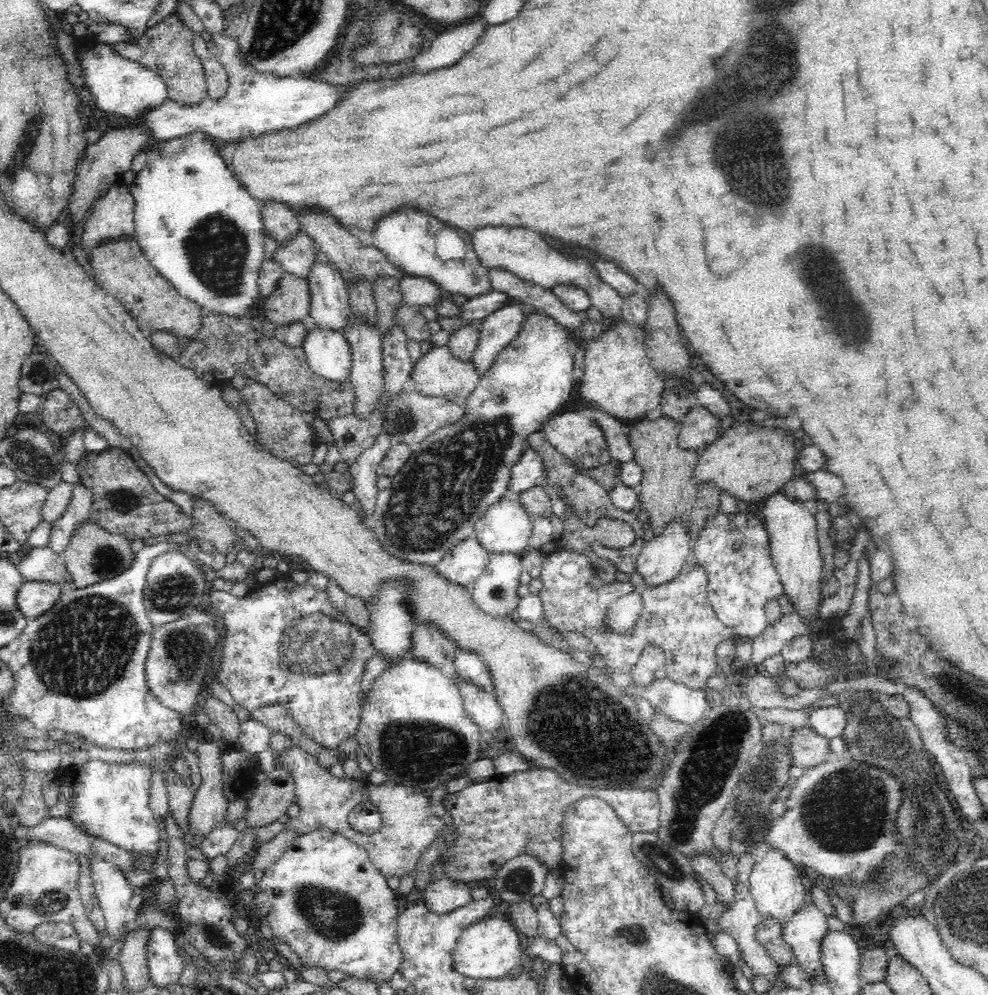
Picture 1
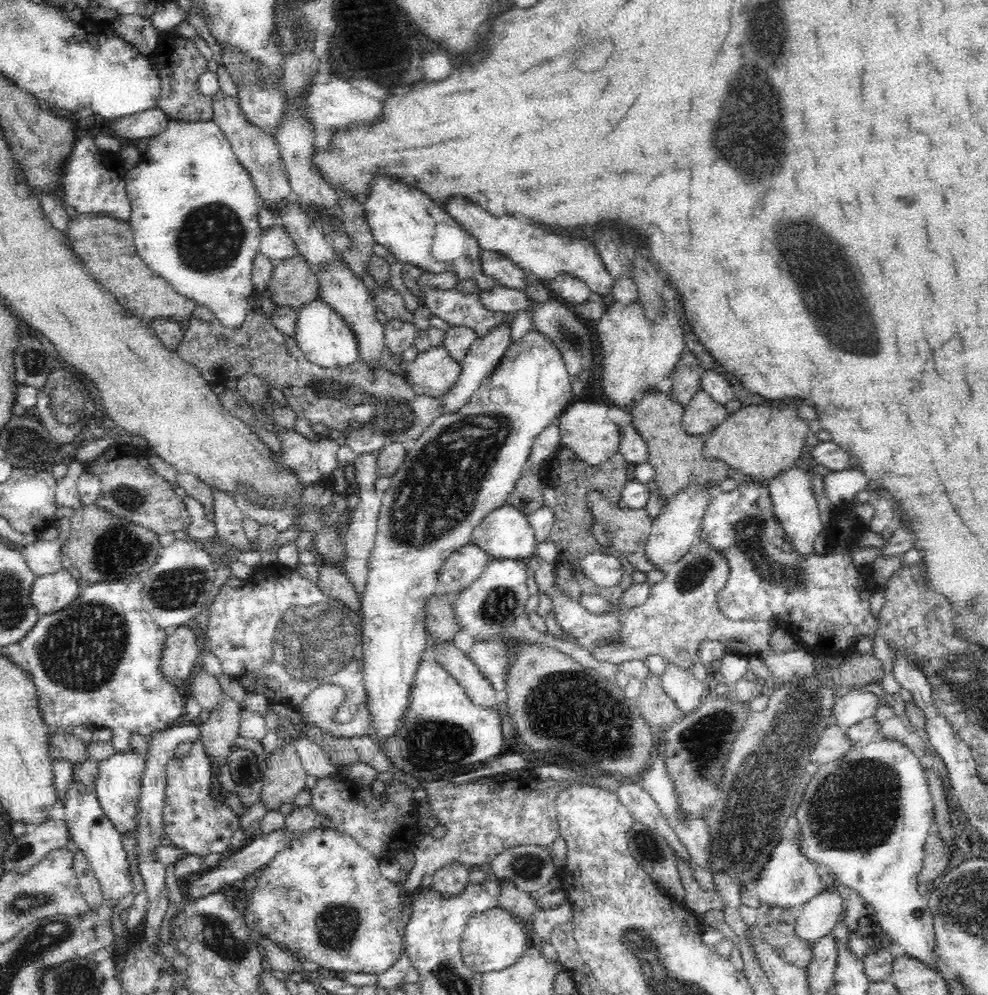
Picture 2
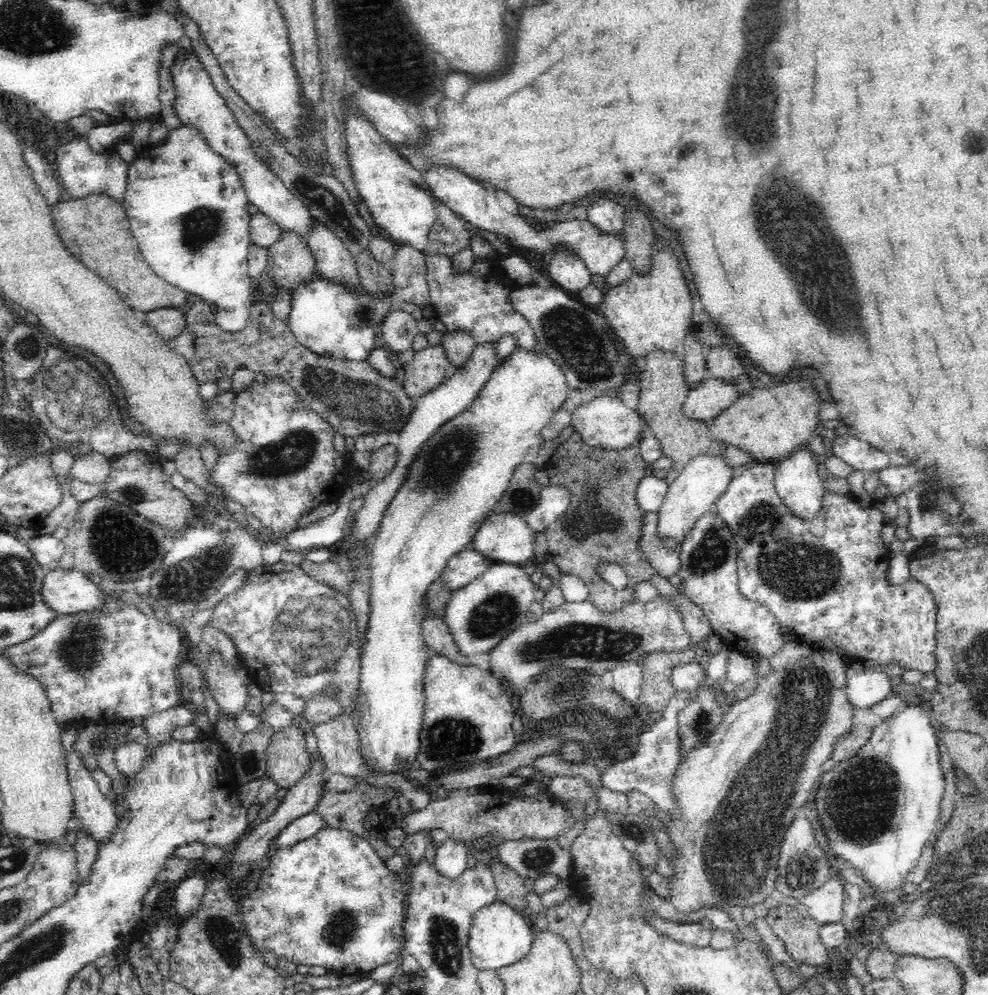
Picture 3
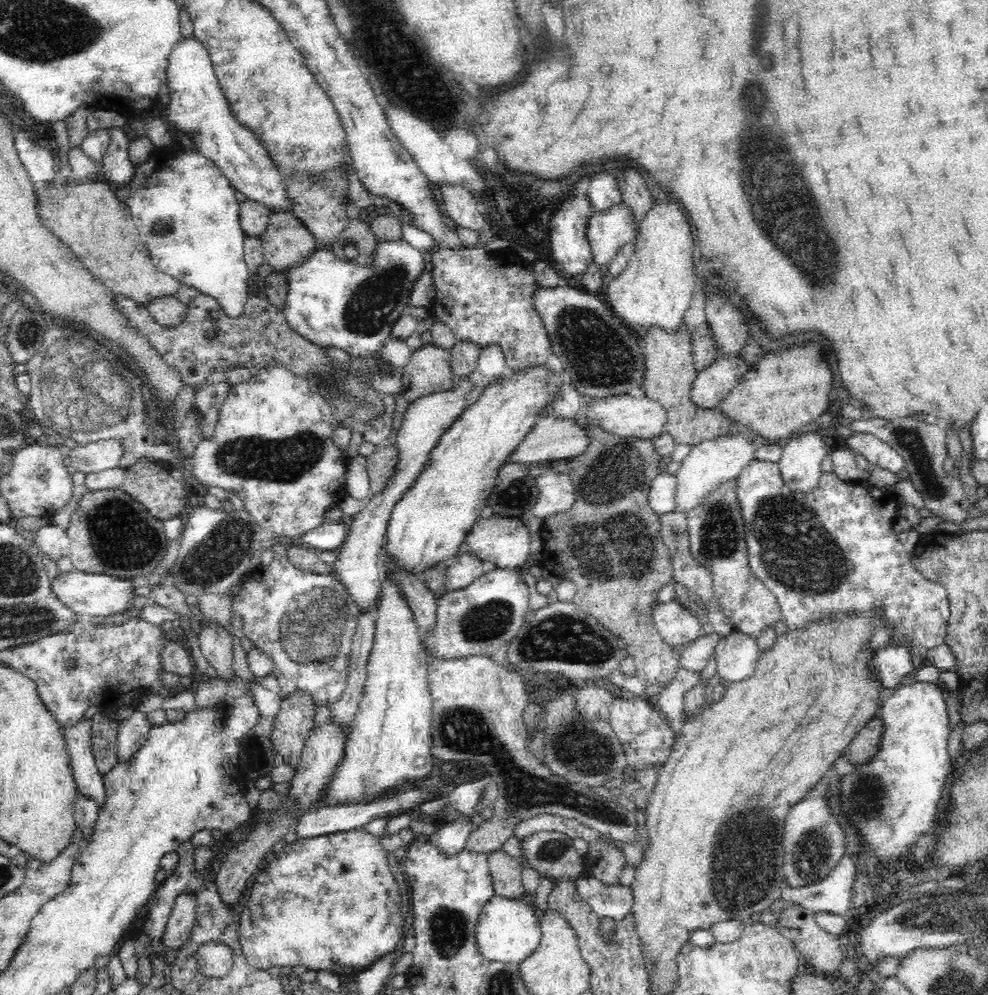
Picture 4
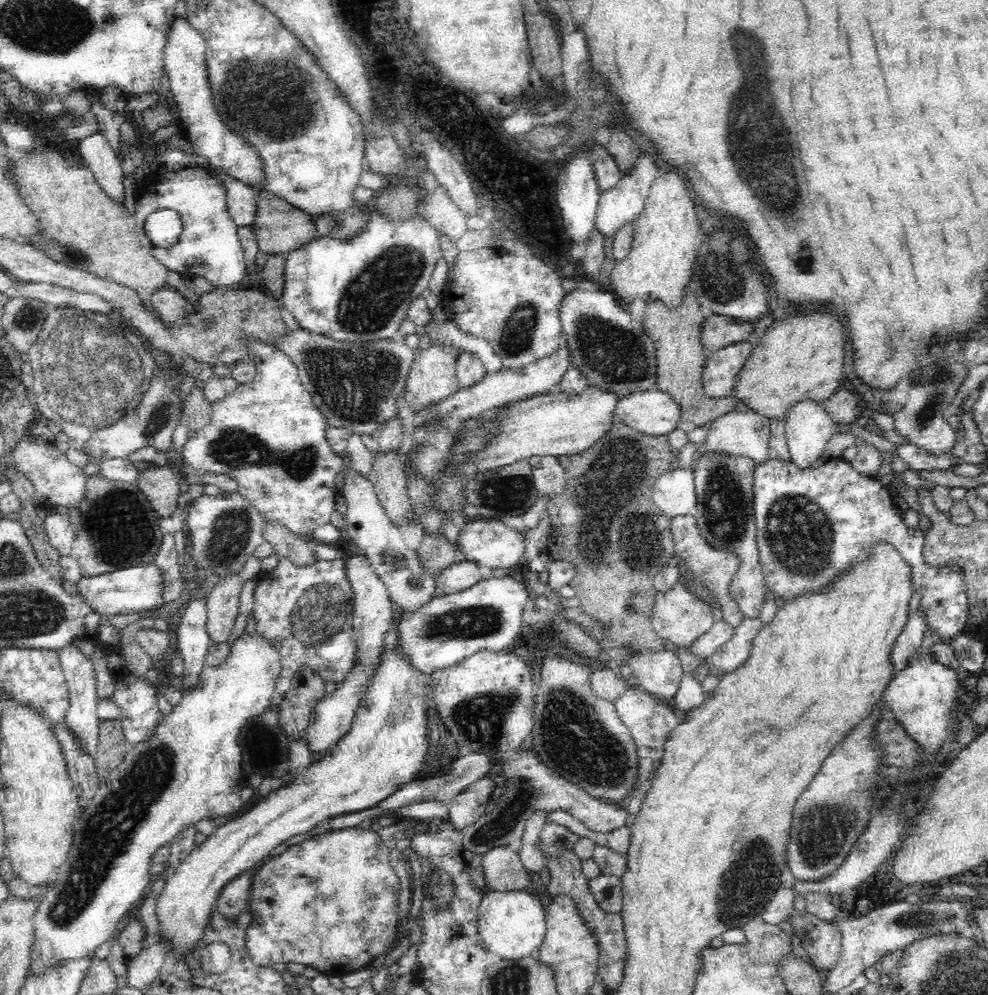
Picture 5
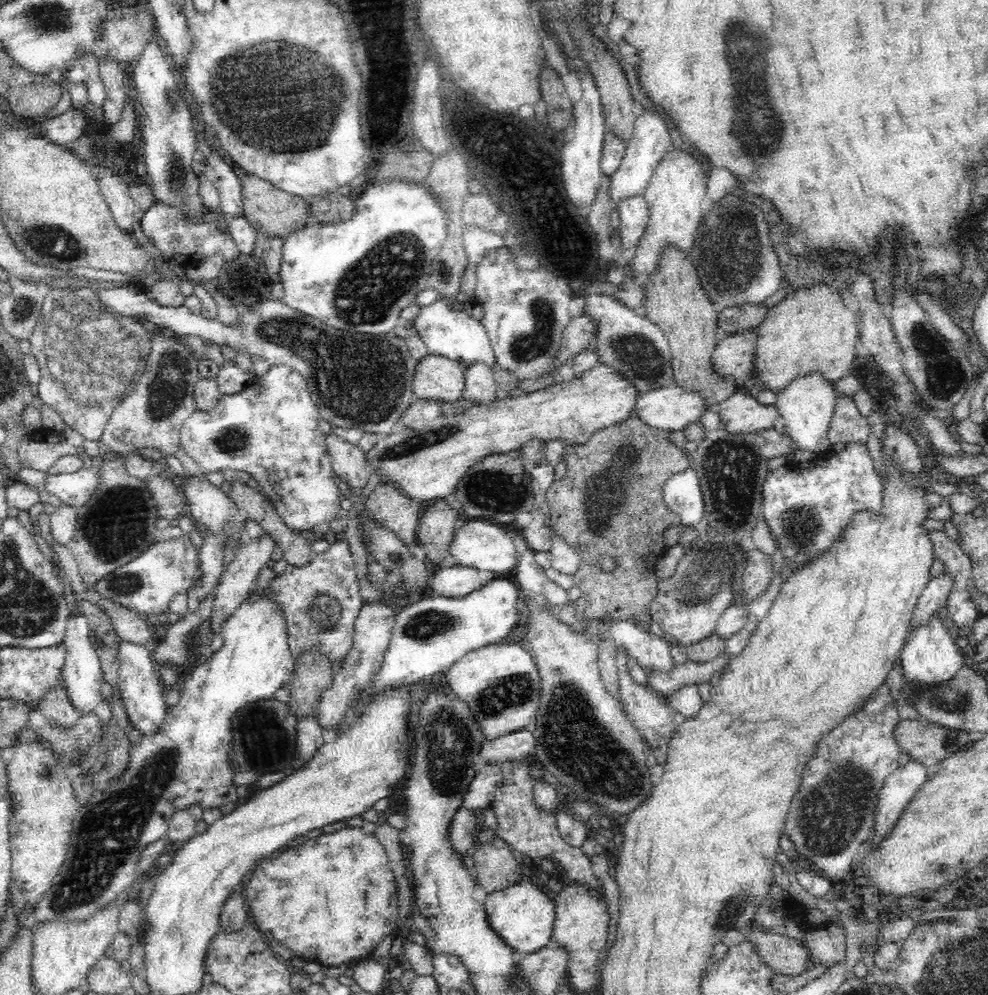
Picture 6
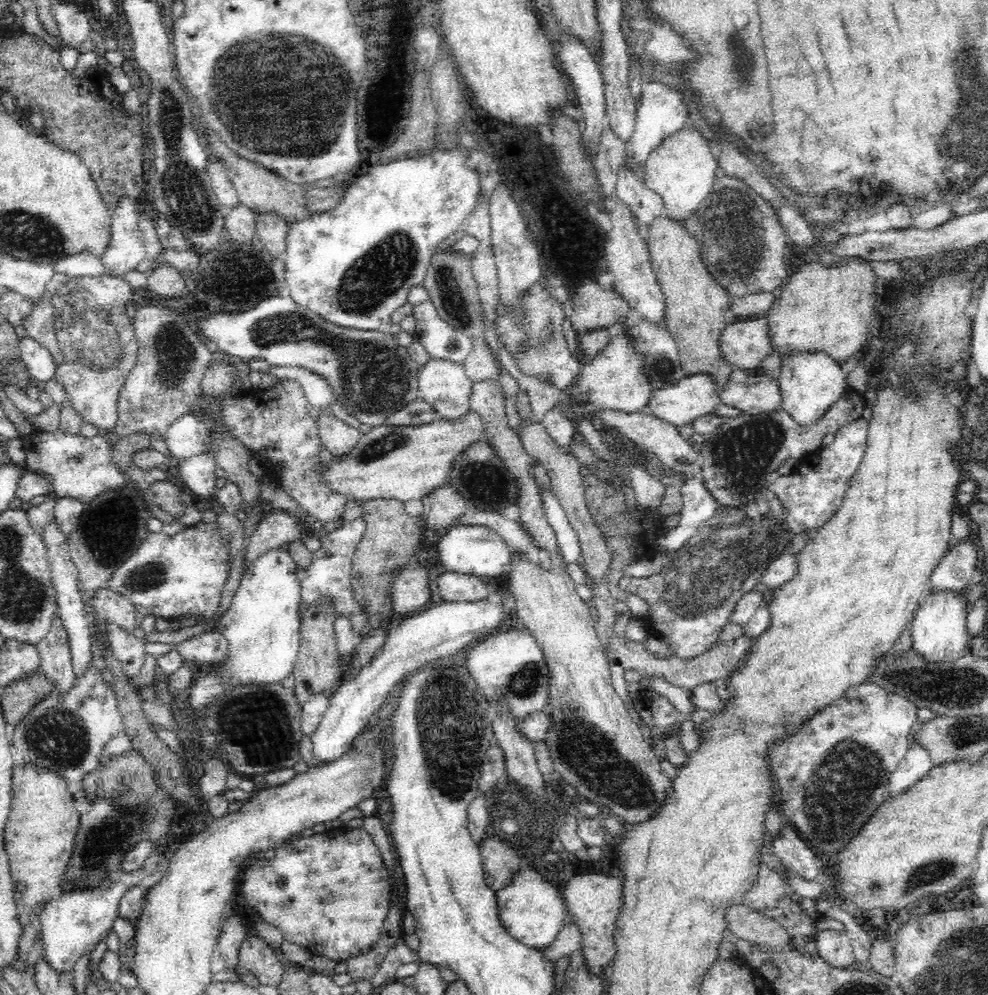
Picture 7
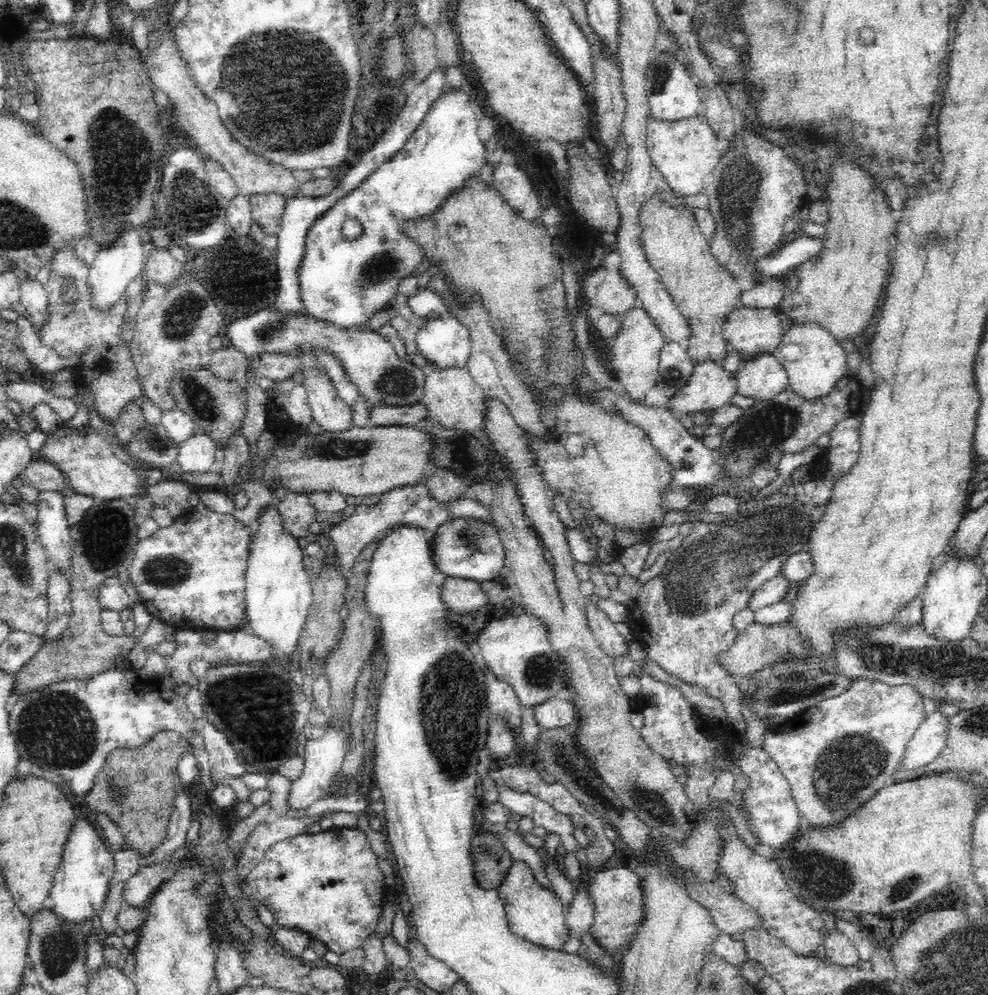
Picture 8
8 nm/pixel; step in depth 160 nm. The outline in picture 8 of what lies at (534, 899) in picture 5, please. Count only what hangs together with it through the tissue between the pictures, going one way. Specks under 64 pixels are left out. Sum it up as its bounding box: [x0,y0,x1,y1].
[497,856,570,951]

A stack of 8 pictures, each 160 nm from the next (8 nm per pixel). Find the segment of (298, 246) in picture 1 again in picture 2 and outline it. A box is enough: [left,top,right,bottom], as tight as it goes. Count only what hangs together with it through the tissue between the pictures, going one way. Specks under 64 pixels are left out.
[260,222,298,261]

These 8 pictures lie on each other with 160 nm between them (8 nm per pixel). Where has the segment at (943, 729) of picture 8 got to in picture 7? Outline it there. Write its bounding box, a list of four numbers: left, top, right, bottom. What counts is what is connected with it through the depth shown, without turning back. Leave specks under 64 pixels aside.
[888,742,933,796]

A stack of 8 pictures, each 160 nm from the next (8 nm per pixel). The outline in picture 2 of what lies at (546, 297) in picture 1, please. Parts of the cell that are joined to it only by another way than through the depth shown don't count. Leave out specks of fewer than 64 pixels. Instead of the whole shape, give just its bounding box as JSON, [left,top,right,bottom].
[480,250,528,292]

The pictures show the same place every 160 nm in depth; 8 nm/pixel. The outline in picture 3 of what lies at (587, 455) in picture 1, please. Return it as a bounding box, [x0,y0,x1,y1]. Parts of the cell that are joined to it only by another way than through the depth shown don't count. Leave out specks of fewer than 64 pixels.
[571,396,646,449]

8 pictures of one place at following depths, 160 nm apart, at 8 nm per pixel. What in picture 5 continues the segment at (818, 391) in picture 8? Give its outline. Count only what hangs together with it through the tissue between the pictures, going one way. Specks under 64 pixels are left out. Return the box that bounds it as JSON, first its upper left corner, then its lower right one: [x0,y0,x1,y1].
[785,398,834,469]

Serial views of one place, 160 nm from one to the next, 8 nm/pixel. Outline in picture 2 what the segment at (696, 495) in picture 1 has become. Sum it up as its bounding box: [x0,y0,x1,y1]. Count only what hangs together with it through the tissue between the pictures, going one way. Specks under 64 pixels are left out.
[628,369,728,504]

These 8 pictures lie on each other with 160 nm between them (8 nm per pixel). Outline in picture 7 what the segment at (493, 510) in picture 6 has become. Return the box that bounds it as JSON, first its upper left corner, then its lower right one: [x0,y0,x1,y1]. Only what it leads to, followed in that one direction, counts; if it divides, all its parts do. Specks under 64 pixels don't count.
[447,440,517,512]

